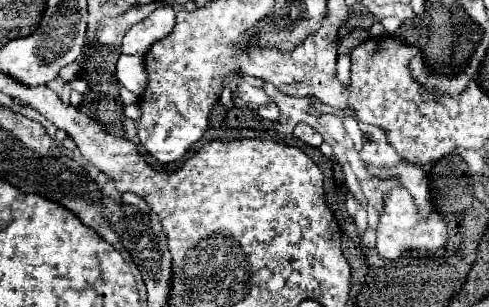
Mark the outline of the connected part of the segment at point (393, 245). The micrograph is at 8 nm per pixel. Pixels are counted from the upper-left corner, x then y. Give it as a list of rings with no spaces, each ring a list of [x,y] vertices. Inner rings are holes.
[[[392,190],[386,194],[384,210],[376,230],[376,250],[384,260],[398,260],[404,250],[438,250],[446,244],[446,236],[446,224],[438,212],[434,212],[428,222],[418,220],[410,192]]]

